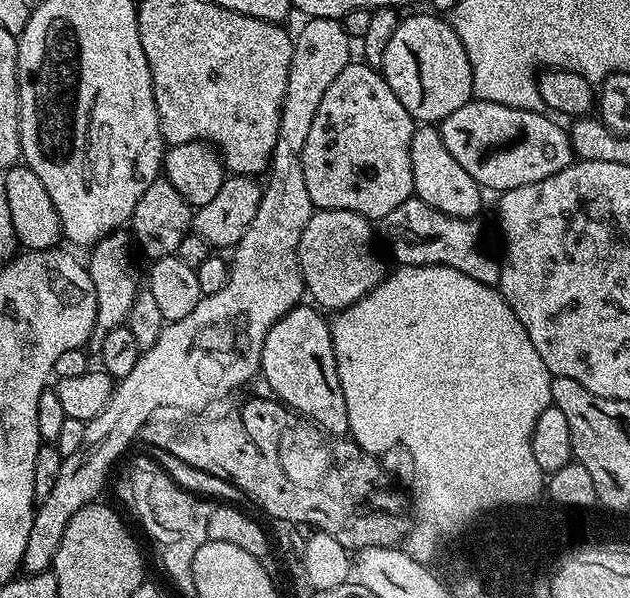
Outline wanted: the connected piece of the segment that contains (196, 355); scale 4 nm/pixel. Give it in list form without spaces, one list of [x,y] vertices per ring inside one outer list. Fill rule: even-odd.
[[[309,18],[306,23],[295,34],[287,92],[281,105],[279,136],[263,182],[259,212],[255,212],[255,220],[251,220],[247,232],[243,232],[243,240],[232,247],[233,258],[229,262],[227,284],[223,284],[220,292],[204,295],[199,304],[195,304],[195,312],[183,316],[183,320],[166,324],[163,332],[159,332],[159,340],[155,340],[155,344],[151,344],[151,348],[142,353],[135,369],[116,383],[103,412],[86,422],[83,444],[79,444],[75,452],[64,455],[59,476],[55,479],[55,488],[51,488],[50,494],[40,499],[33,511],[31,533],[27,535],[27,548],[23,548],[21,561],[21,570],[26,575],[41,576],[52,567],[55,552],[59,552],[59,540],[63,540],[63,532],[67,524],[71,524],[71,516],[75,516],[75,512],[79,512],[79,508],[87,503],[98,501],[102,497],[101,489],[109,478],[109,469],[120,460],[121,453],[133,441],[138,441],[141,429],[156,415],[153,414],[156,410],[205,410],[212,402],[247,385],[253,377],[256,379],[261,369],[263,340],[267,340],[267,332],[280,318],[287,316],[287,312],[302,305],[307,291],[299,264],[299,240],[303,236],[303,228],[307,228],[307,220],[311,220],[315,213],[311,192],[307,192],[307,179],[303,177],[303,148],[311,133],[315,112],[319,112],[319,100],[323,100],[323,95],[327,93],[327,88],[331,88],[335,76],[339,76],[339,72],[343,72],[343,68],[351,61],[351,39],[345,30],[344,21],[335,18]]]

